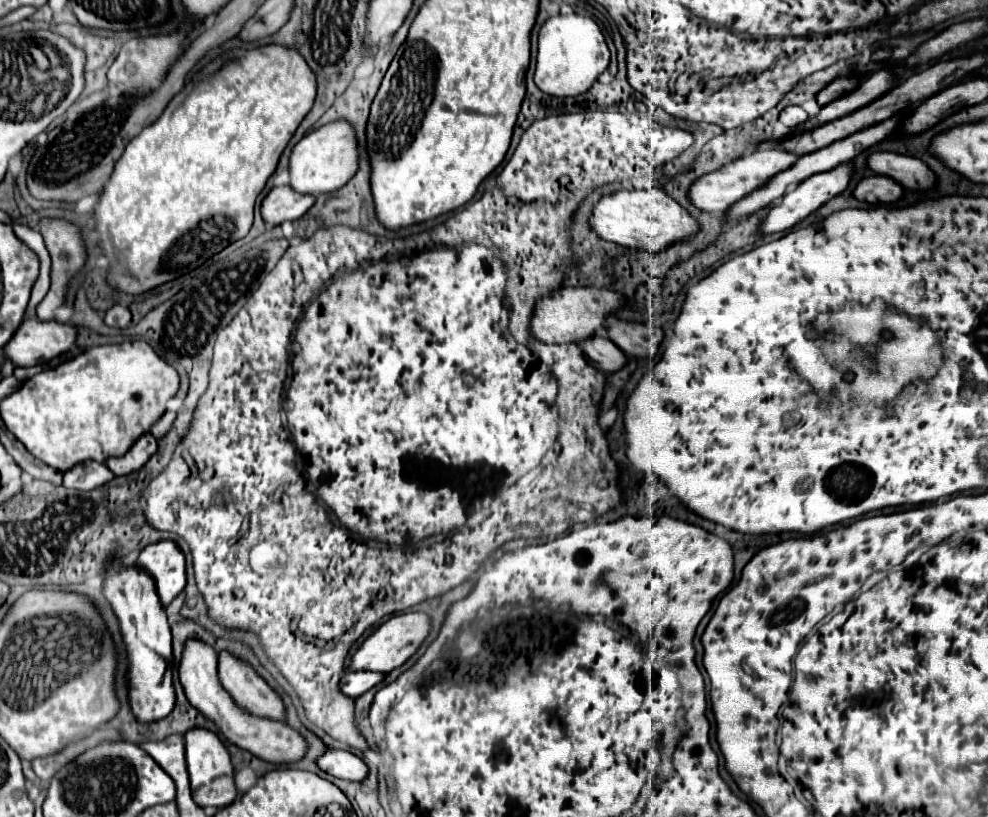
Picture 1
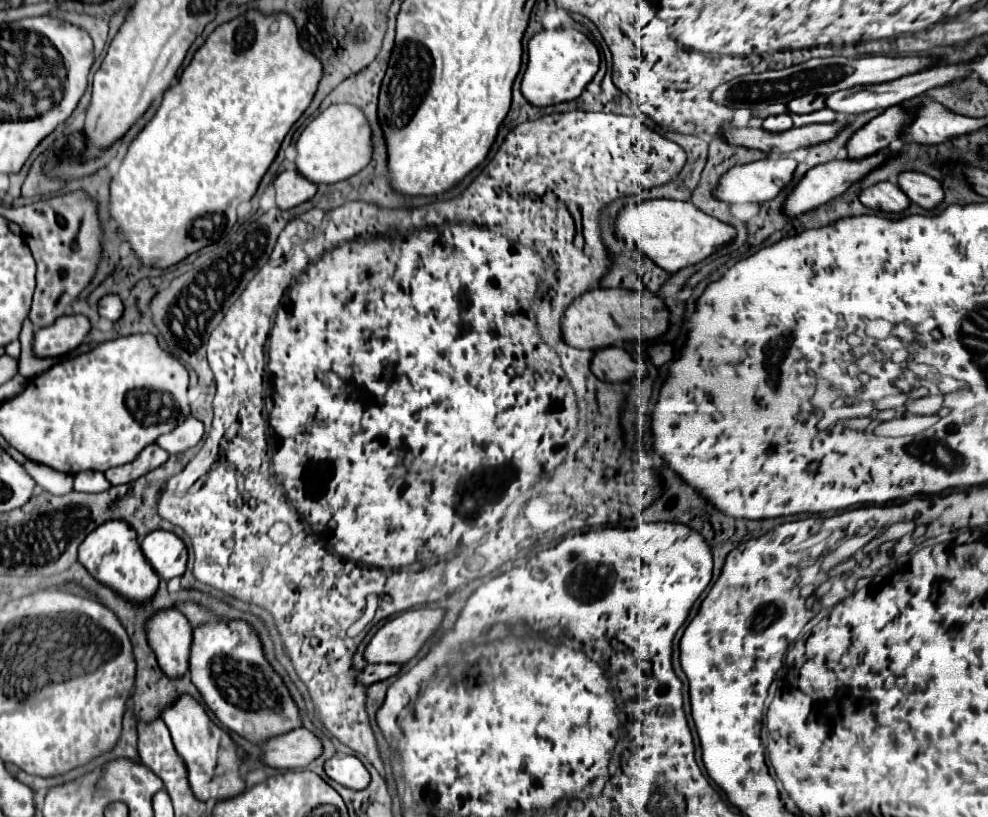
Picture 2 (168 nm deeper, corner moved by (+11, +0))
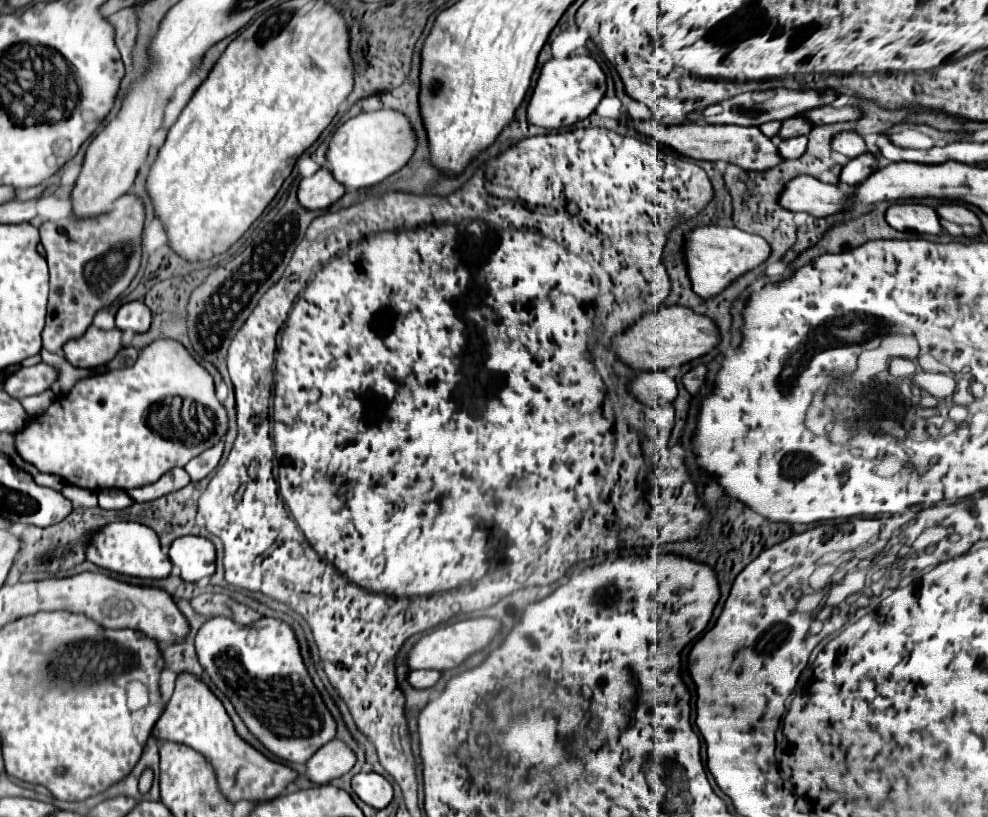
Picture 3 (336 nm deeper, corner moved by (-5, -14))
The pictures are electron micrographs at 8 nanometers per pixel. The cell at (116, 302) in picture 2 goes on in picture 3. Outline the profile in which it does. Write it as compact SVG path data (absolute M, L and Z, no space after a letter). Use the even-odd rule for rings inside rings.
M140 301L124 303L116 313L116 327L120 331L130 329L134 333L146 333L150 329L150 309Z

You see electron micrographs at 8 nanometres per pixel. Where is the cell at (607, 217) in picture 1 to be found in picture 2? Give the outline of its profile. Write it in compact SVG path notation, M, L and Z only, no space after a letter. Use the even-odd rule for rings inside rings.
M654 199L640 203L638 207L624 207L614 221L614 231L622 239L634 239L658 267L670 273L700 263L710 257L718 245L726 245L736 237L736 229L732 225L706 215L692 203L672 199Z

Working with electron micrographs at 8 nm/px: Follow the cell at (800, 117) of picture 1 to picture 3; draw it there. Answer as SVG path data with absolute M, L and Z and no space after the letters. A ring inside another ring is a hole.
M792 137L792 139L782 139L778 141L778 151L784 155L784 159L798 159L806 151L806 137Z

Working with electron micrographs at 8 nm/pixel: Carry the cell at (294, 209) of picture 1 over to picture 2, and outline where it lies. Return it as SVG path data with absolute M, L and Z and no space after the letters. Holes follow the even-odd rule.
M296 169L282 171L274 179L274 187L276 187L276 203L280 209L292 209L312 199L316 193L316 185L312 185L312 181L308 181L306 177L300 177Z

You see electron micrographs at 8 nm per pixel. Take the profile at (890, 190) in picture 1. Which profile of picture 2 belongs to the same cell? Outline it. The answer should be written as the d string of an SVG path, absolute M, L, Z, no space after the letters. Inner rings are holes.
M888 181L864 189L864 193L860 195L860 201L868 209L884 211L884 213L902 213L910 205L910 199L906 197L906 193L898 185L892 185Z

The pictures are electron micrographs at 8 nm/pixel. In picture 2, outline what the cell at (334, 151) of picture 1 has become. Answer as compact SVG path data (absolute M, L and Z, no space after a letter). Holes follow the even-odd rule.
M330 105L300 135L296 169L312 183L338 183L360 173L372 159L372 129L356 105Z

